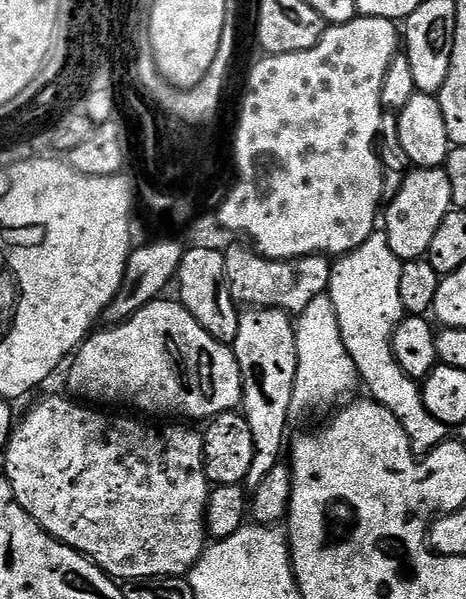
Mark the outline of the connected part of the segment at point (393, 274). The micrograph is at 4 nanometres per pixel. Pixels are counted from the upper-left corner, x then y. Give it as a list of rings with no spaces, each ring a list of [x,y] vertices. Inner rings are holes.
[[[377,231],[366,239],[366,243],[362,243],[362,247],[354,247],[354,251],[332,261],[326,295],[334,305],[342,343],[346,343],[346,351],[350,359],[354,359],[363,388],[372,392],[369,393],[371,400],[386,407],[386,411],[402,423],[408,440],[412,442],[412,452],[423,455],[440,440],[445,440],[446,425],[428,410],[421,386],[413,377],[406,375],[402,367],[398,367],[398,359],[394,359],[392,354],[392,336],[406,316],[401,294],[403,266],[404,262],[394,255],[390,247],[390,239],[384,232]]]

